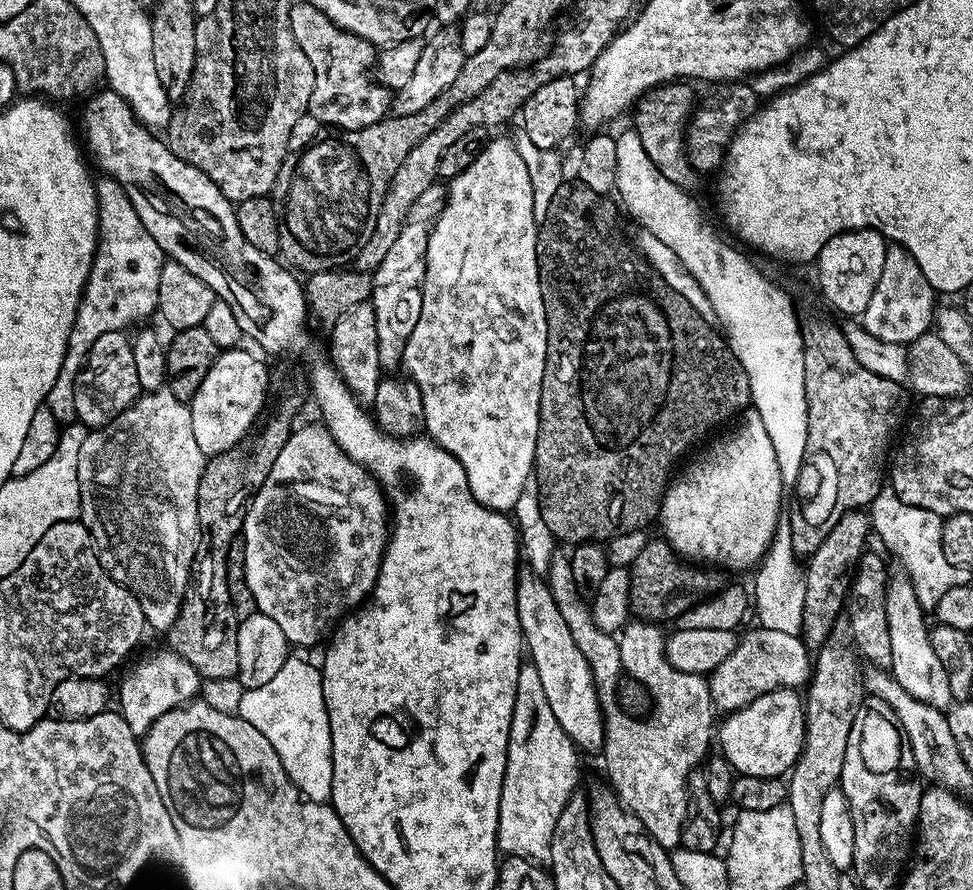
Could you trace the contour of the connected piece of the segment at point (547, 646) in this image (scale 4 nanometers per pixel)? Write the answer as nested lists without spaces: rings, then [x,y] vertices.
[[[531,570],[521,571],[517,575],[516,611],[520,633],[524,636],[523,647],[527,655],[528,652],[532,655],[529,656],[530,663],[538,670],[538,678],[542,678],[542,691],[546,694],[546,702],[550,702],[550,710],[554,710],[558,726],[566,730],[581,753],[601,751],[604,748],[606,721],[600,708],[600,695],[596,693],[592,667],[586,654],[574,646],[570,626],[566,626],[562,614],[558,614],[558,602],[554,602],[547,579]]]

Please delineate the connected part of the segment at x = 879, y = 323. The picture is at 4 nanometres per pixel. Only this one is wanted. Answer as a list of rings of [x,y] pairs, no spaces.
[[[889,245],[886,258],[883,259],[882,274],[879,276],[878,284],[870,296],[866,310],[860,315],[861,327],[880,341],[907,345],[931,329],[935,321],[936,302],[934,302],[934,298],[936,298],[935,289],[930,286],[912,255],[900,245]]]

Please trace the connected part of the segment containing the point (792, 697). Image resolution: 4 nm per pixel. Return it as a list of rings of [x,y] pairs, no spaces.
[[[779,688],[770,694],[762,694],[748,708],[740,708],[736,712],[729,712],[718,724],[719,751],[729,761],[732,768],[742,776],[778,776],[783,777],[791,773],[792,767],[800,757],[804,748],[804,706],[805,701],[796,688]]]

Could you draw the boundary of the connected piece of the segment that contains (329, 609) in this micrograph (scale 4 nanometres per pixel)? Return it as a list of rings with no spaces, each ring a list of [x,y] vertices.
[[[323,423],[299,425],[293,429],[290,438],[287,439],[282,451],[274,460],[274,465],[265,471],[265,478],[253,496],[249,499],[248,507],[244,514],[244,527],[242,539],[244,541],[244,569],[246,570],[247,585],[250,586],[251,594],[254,595],[258,611],[266,614],[281,627],[289,645],[312,646],[320,637],[336,624],[345,614],[368,598],[372,588],[377,582],[380,573],[380,562],[384,553],[384,545],[388,540],[388,503],[383,489],[375,480],[372,473],[368,472],[361,464],[353,462],[352,459],[334,442]]]

